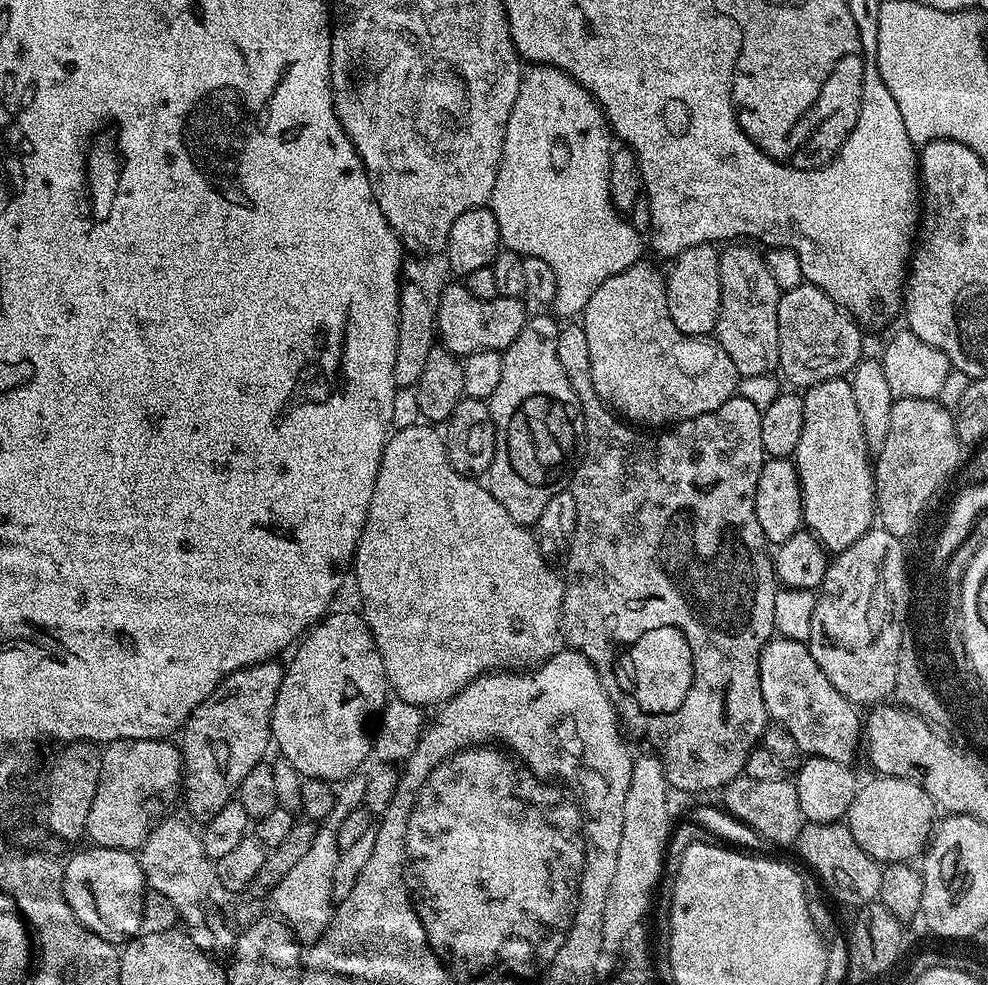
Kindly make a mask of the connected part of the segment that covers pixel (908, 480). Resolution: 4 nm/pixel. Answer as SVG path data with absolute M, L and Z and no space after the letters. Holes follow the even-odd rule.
M897 398L890 410L890 425L880 455L874 460L876 473L876 516L879 527L901 540L913 535L912 520L920 522L916 512L922 516L927 511L924 503L924 484L928 484L928 497L933 501L942 484L961 465L962 445L957 437L955 415L941 404L939 399ZM908 416L924 416L928 424L908 424Z

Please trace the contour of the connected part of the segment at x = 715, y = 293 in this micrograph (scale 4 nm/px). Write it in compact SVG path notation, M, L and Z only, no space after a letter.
M711 244L690 246L671 261L672 269L666 272L666 306L678 330L687 336L707 337L715 333L722 288L718 282L720 252Z

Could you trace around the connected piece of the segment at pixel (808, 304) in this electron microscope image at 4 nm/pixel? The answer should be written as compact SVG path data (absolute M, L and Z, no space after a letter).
M801 282L785 291L778 302L778 354L780 355L779 375L789 380L796 390L807 390L827 380L844 378L860 363L864 348L862 329L848 313L844 312L822 290L814 285Z

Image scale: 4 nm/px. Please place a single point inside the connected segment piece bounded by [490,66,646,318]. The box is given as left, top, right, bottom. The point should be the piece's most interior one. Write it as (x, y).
(558, 207)

